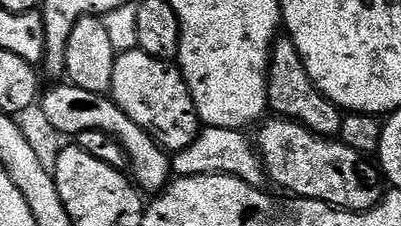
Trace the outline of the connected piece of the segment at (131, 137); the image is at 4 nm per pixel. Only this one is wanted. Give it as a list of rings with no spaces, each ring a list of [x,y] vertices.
[[[52,84],[49,90],[47,87],[43,91],[42,106],[43,102],[45,120],[60,134],[75,136],[82,132],[101,130],[110,135],[126,152],[131,181],[145,195],[155,195],[173,181],[172,159],[169,151],[159,146],[145,130],[138,128],[138,124],[134,124],[134,120],[130,120],[130,116],[126,116],[126,112],[122,112],[122,108],[118,108],[118,104],[113,102],[111,97],[86,92],[86,88],[78,88],[71,84]]]

